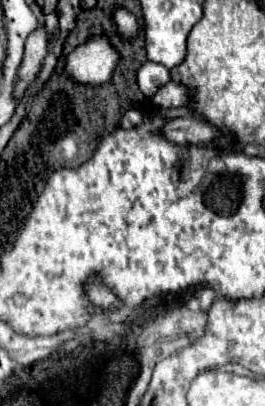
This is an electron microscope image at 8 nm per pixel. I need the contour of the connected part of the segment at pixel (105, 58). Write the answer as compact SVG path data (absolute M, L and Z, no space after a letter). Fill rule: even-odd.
M92 36L66 56L64 74L78 84L102 86L112 78L118 60L120 54L106 36Z

